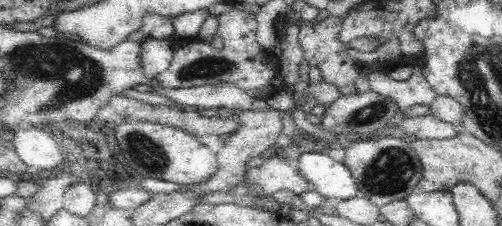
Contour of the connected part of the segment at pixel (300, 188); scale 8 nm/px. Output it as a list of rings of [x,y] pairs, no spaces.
[[[280,153],[266,157],[258,167],[247,167],[243,184],[264,197],[272,196],[274,192],[282,189],[300,194],[311,188],[299,175],[296,161],[283,158]]]

